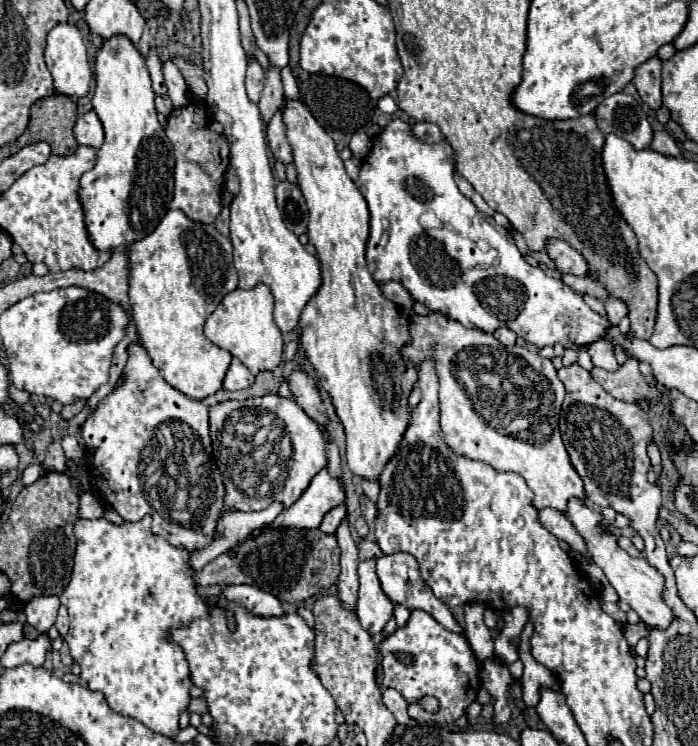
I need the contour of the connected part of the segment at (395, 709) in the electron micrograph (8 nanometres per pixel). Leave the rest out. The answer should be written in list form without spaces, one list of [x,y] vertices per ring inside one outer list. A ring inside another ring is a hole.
[[[393,688],[383,690],[383,702],[387,704],[388,710],[393,712],[393,716],[395,716],[395,720],[397,720],[399,724],[403,724],[403,726],[407,726],[407,724],[409,724],[407,702],[403,700],[403,696],[401,696],[397,690],[393,690]]]

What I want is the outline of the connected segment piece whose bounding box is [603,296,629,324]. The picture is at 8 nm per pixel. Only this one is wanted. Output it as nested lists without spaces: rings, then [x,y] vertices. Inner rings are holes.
[[[607,298],[605,302],[603,302],[605,306],[611,306],[611,312],[607,310],[607,318],[609,318],[609,322],[611,324],[619,324],[619,320],[623,318],[623,316],[627,316],[627,304],[625,304],[625,300],[621,300],[621,298]]]

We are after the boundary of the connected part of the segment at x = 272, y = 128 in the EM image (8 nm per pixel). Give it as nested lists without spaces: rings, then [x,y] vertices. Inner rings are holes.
[[[277,112],[271,118],[271,124],[267,126],[267,140],[269,140],[269,148],[275,156],[275,160],[279,160],[281,164],[293,162],[293,154],[291,154],[291,146],[287,142],[287,136],[285,136],[285,124],[281,120],[281,112]]]

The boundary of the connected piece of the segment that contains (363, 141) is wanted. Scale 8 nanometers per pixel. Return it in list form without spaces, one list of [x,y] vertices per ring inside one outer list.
[[[365,132],[353,134],[349,148],[351,148],[351,152],[357,160],[363,160],[363,156],[367,156],[367,152],[371,152],[371,136],[365,134]]]

